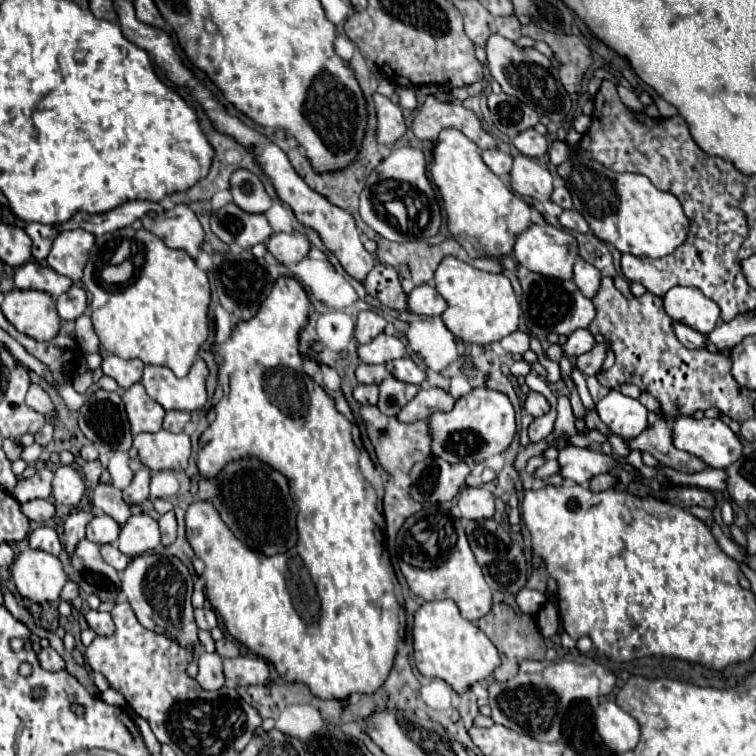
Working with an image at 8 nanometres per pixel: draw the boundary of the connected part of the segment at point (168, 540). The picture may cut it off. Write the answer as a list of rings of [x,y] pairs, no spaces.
[[[174,510],[160,516],[160,532],[162,532],[162,544],[172,544],[176,540],[176,516]]]

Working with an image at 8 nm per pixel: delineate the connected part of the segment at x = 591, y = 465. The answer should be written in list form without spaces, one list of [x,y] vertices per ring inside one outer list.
[[[576,446],[564,448],[558,454],[558,464],[560,464],[558,474],[564,480],[572,480],[576,484],[586,484],[592,476],[604,474],[610,468],[618,466],[612,454],[596,452],[590,448],[576,448]]]

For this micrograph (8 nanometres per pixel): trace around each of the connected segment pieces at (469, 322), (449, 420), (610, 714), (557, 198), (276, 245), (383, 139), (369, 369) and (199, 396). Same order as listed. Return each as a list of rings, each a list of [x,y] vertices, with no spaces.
[[[446,256],[436,268],[434,280],[438,294],[448,304],[442,312],[442,320],[446,328],[464,344],[478,344],[484,348],[518,330],[520,304],[510,280],[504,274],[488,274],[454,256]]]
[[[474,388],[468,396],[456,400],[450,412],[436,412],[428,418],[432,454],[444,458],[446,462],[466,462],[468,466],[484,462],[488,456],[504,452],[514,434],[514,408],[506,394],[490,388]]]
[[[602,702],[596,708],[594,716],[596,716],[596,730],[612,752],[622,754],[634,750],[640,738],[640,726],[636,718],[624,712],[616,702]]]
[[[556,188],[552,192],[552,200],[562,206],[562,208],[572,208],[572,198],[570,198],[570,192],[566,188]]]
[[[290,232],[290,234],[272,234],[266,242],[268,252],[282,262],[284,266],[298,264],[310,250],[310,242],[302,232]]]
[[[374,94],[374,104],[376,104],[376,116],[378,116],[376,140],[384,146],[392,146],[406,134],[402,110],[398,104],[390,102],[390,98],[382,94]]]
[[[358,364],[356,370],[356,378],[362,384],[380,384],[386,376],[390,376],[390,372],[386,370],[386,366],[372,366],[372,364]]]
[[[202,358],[194,362],[184,378],[176,378],[166,366],[144,366],[142,386],[164,410],[194,412],[206,404],[208,368]]]

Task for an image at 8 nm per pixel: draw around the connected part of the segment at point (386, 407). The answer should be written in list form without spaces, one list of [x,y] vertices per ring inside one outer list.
[[[386,378],[382,384],[380,384],[380,400],[378,400],[378,408],[386,414],[386,416],[396,416],[402,406],[406,406],[414,396],[416,392],[420,390],[420,386],[414,386],[414,384],[406,384],[406,382],[400,382],[396,378]]]

